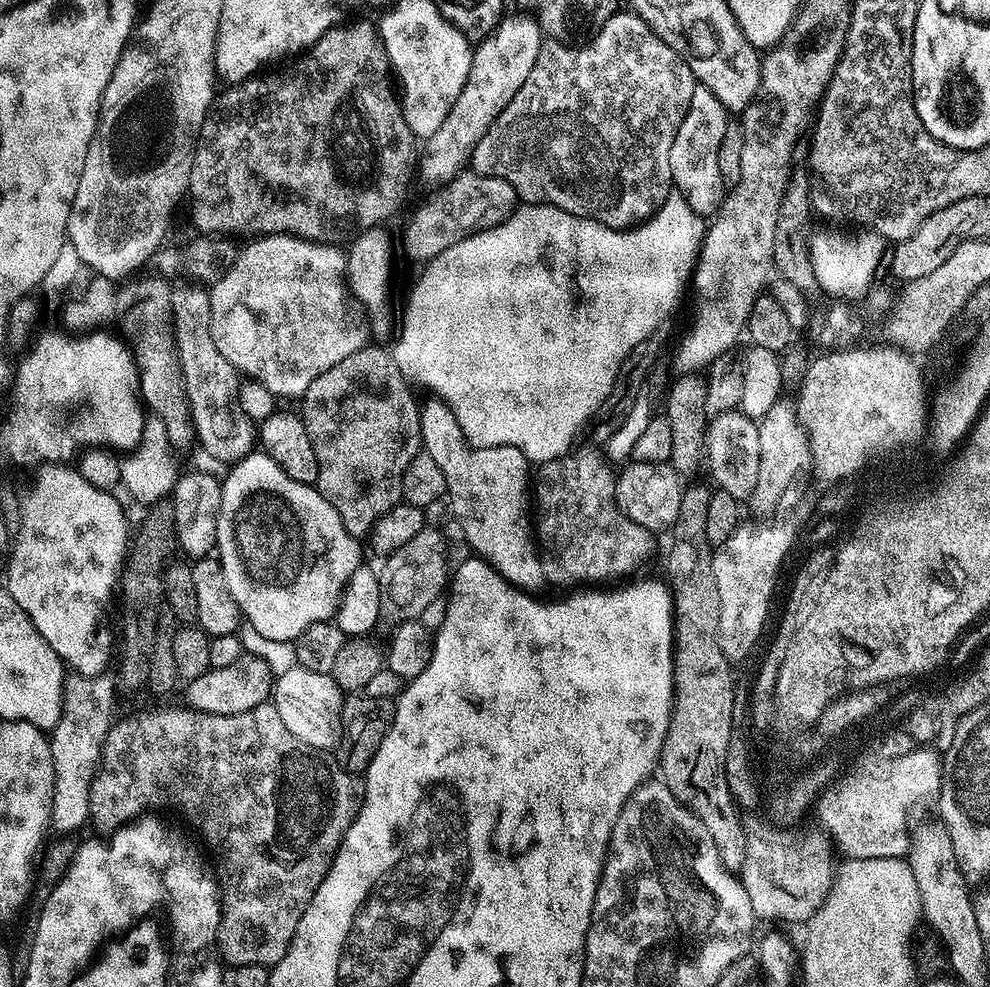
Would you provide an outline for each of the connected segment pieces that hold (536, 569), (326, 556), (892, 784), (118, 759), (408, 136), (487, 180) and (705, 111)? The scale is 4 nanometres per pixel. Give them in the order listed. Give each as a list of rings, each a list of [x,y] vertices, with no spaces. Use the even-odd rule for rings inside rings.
[[[438,398],[433,401],[421,407],[421,445],[446,478],[446,498],[473,553],[520,591],[545,587],[547,580],[532,519],[530,462],[517,447],[467,446],[447,404]]]
[[[254,450],[246,459],[238,460],[231,465],[227,472],[228,477],[223,477],[220,490],[220,512],[216,515],[218,530],[216,531],[215,546],[222,566],[222,574],[226,578],[226,586],[229,587],[230,594],[234,594],[234,602],[238,602],[241,617],[246,621],[247,627],[249,624],[253,628],[256,636],[267,640],[295,642],[303,634],[304,629],[309,628],[314,622],[332,620],[335,617],[336,610],[340,606],[340,597],[344,595],[344,589],[348,587],[348,580],[354,574],[354,570],[358,570],[362,566],[362,560],[360,560],[361,541],[350,535],[346,526],[342,526],[342,518],[338,514],[338,510],[334,510],[334,506],[330,506],[330,502],[326,502],[326,498],[322,498],[322,494],[316,487],[311,484],[294,482],[294,478],[290,478],[286,474],[286,470],[282,470],[282,466],[278,466],[278,462],[274,462],[263,450]]]
[[[922,746],[917,749],[917,754],[915,756],[910,756],[909,759],[896,759],[890,762],[876,762],[869,763],[868,767],[864,770],[856,771],[856,775],[848,776],[843,783],[836,787],[835,791],[829,792],[828,796],[825,796],[823,800],[823,813],[825,814],[825,823],[828,824],[830,832],[828,836],[830,837],[831,843],[835,845],[837,849],[839,847],[845,853],[843,854],[847,859],[850,860],[861,860],[862,858],[894,858],[895,856],[903,857],[907,853],[910,847],[910,823],[907,820],[906,810],[909,808],[913,801],[917,801],[921,805],[927,802],[928,799],[935,797],[940,790],[940,770],[942,767],[941,758],[934,757],[933,755],[925,755]]]
[[[265,702],[254,706],[252,712],[242,714],[210,714],[209,712],[197,712],[195,708],[181,706],[181,708],[152,708],[149,712],[136,712],[125,720],[117,719],[108,731],[104,740],[103,756],[100,757],[99,771],[93,778],[93,784],[89,792],[88,819],[91,826],[100,834],[111,834],[126,824],[133,823],[145,814],[164,814],[160,812],[173,812],[181,816],[198,835],[204,839],[206,847],[212,851],[212,860],[216,863],[215,879],[220,890],[220,903],[222,915],[220,918],[220,934],[218,937],[218,952],[225,965],[246,966],[247,964],[263,964],[275,966],[284,955],[288,953],[290,942],[298,930],[298,922],[302,914],[306,914],[306,906],[314,898],[318,886],[326,878],[326,874],[332,865],[332,859],[340,850],[340,844],[344,835],[350,830],[350,826],[356,821],[362,803],[362,788],[354,781],[353,773],[341,768],[335,759],[332,760],[327,751],[306,746],[290,730],[286,730],[286,722],[271,702]]]
[[[368,20],[348,23],[341,22],[322,34],[318,42],[314,42],[311,48],[288,62],[293,64],[286,65],[281,72],[272,72],[269,76],[257,74],[240,84],[225,87],[225,92],[215,97],[214,107],[204,119],[196,138],[196,152],[192,156],[192,169],[188,179],[187,195],[192,196],[192,224],[200,231],[197,233],[215,234],[220,238],[296,236],[299,240],[309,240],[312,244],[344,246],[367,228],[383,225],[383,220],[390,219],[399,210],[412,176],[414,180],[414,169],[418,164],[418,137],[407,124],[397,93],[392,93],[392,84],[388,81],[390,65],[384,42],[380,39],[379,27]]]
[[[471,168],[460,172],[439,192],[436,198],[415,212],[404,232],[404,248],[412,259],[419,262],[433,260],[443,250],[448,250],[474,233],[500,225],[512,216],[520,200],[505,179],[480,175]]]
[[[697,86],[694,98],[690,98],[688,112],[682,118],[682,126],[678,126],[678,134],[674,134],[674,146],[670,146],[670,174],[675,191],[689,206],[697,210],[705,210],[704,208],[716,210],[724,203],[726,187],[722,175],[718,172],[718,148],[725,137],[729,121],[730,113],[722,106],[722,102],[718,102],[718,98],[710,94],[710,90]]]

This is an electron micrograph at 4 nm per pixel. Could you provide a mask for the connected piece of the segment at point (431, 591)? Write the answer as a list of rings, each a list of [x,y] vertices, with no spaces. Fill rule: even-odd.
[[[425,526],[406,546],[402,546],[387,557],[388,564],[382,571],[383,584],[380,589],[380,614],[383,623],[395,626],[407,620],[418,620],[430,605],[441,599],[440,591],[445,591],[450,578],[450,570],[444,562],[440,551],[444,548],[444,540],[440,532],[432,526]]]

